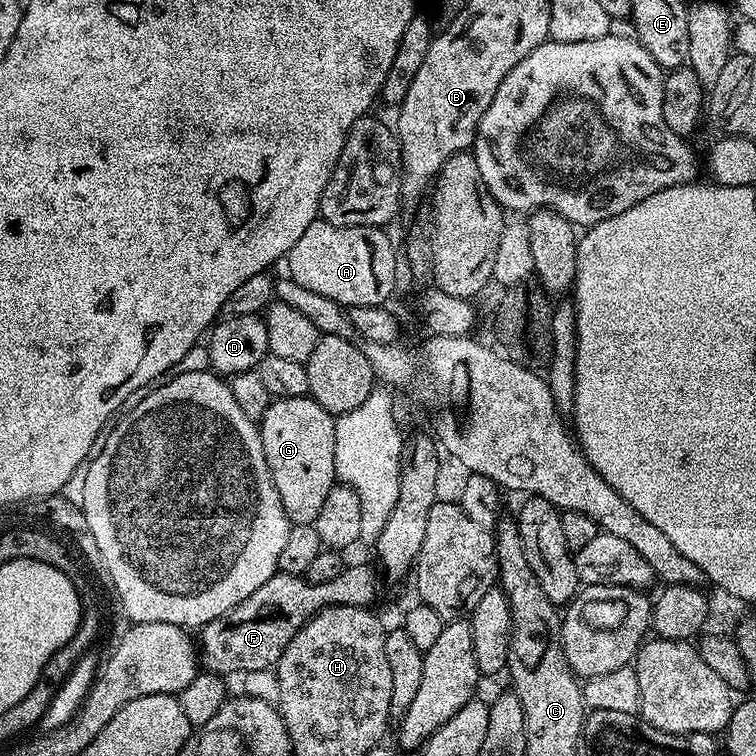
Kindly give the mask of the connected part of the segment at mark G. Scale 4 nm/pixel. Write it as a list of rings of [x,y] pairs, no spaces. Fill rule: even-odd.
[[[285,396],[273,399],[269,404],[266,414],[258,422],[260,437],[262,438],[262,450],[266,454],[266,466],[270,470],[270,478],[278,490],[278,498],[282,498],[282,510],[286,510],[286,518],[289,525],[311,524],[315,525],[318,513],[322,511],[322,505],[326,503],[326,494],[338,482],[336,475],[336,421],[333,416],[311,396]]]

